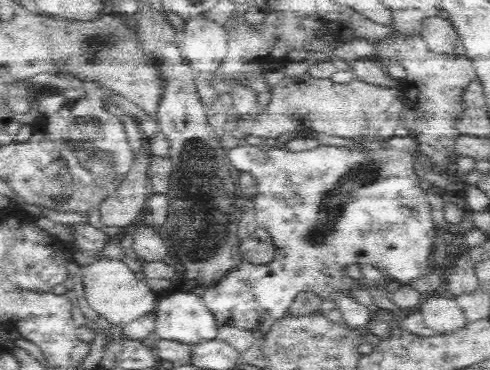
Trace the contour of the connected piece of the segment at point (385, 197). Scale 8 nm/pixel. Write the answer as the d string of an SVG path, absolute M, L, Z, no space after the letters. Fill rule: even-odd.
M413 133L406 137L394 135L383 141L378 149L367 151L330 145L298 152L273 146L266 152L261 147L250 145L230 149L229 158L234 169L247 171L256 178L257 195L253 199L256 223L272 237L275 256L264 265L243 262L218 287L200 291L216 322L216 331L234 326L252 334L266 334L284 319L294 297L304 291L336 303L350 328L364 328L369 320L368 309L352 296L352 291L356 289L350 287L354 285L347 274L350 265L370 265L403 284L428 273L436 226L432 221L427 186L416 175L416 161L421 151L418 151L419 144L414 137Z

